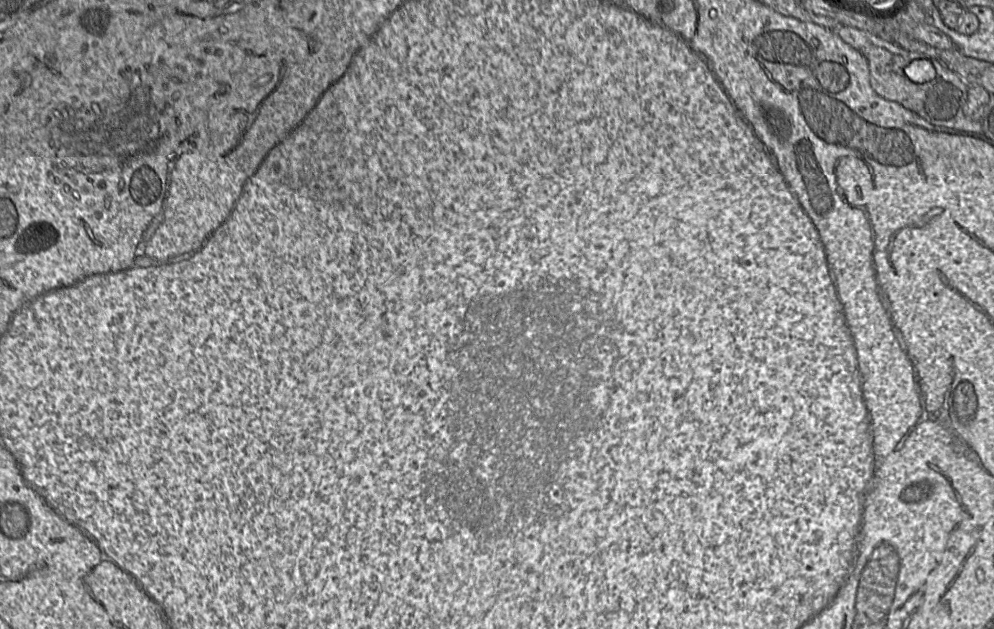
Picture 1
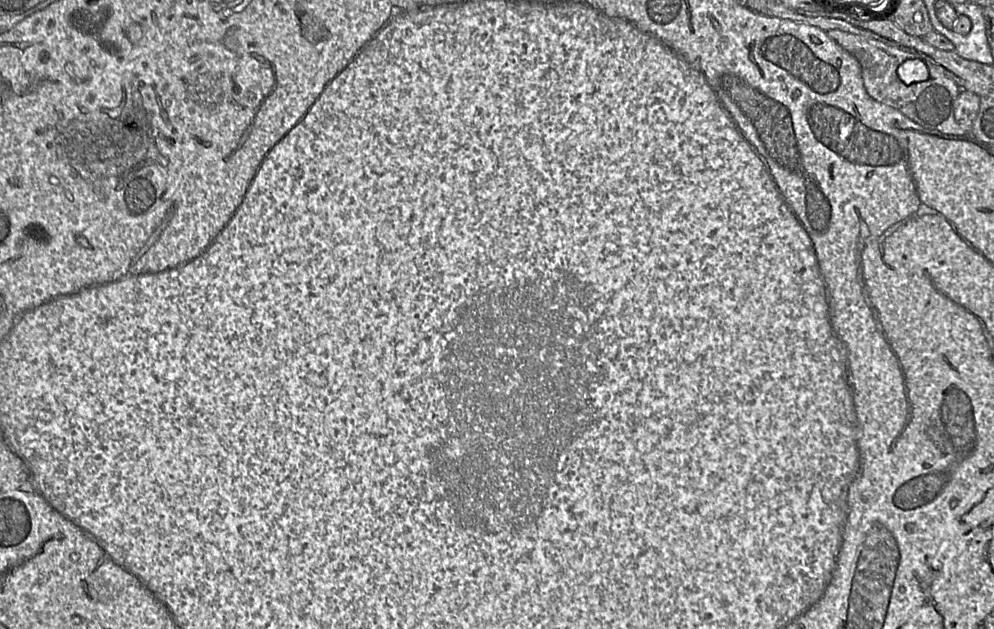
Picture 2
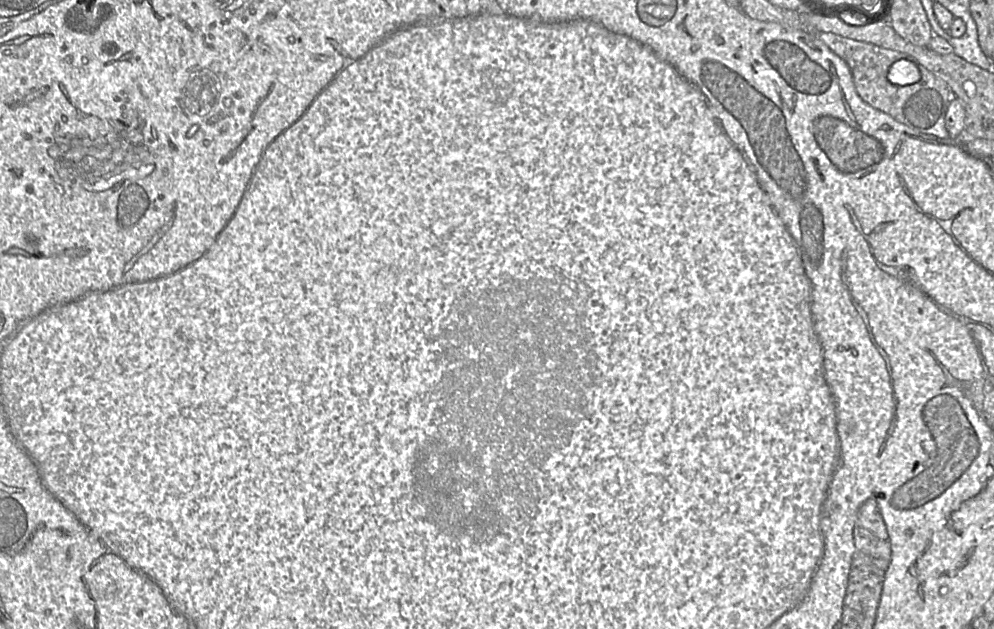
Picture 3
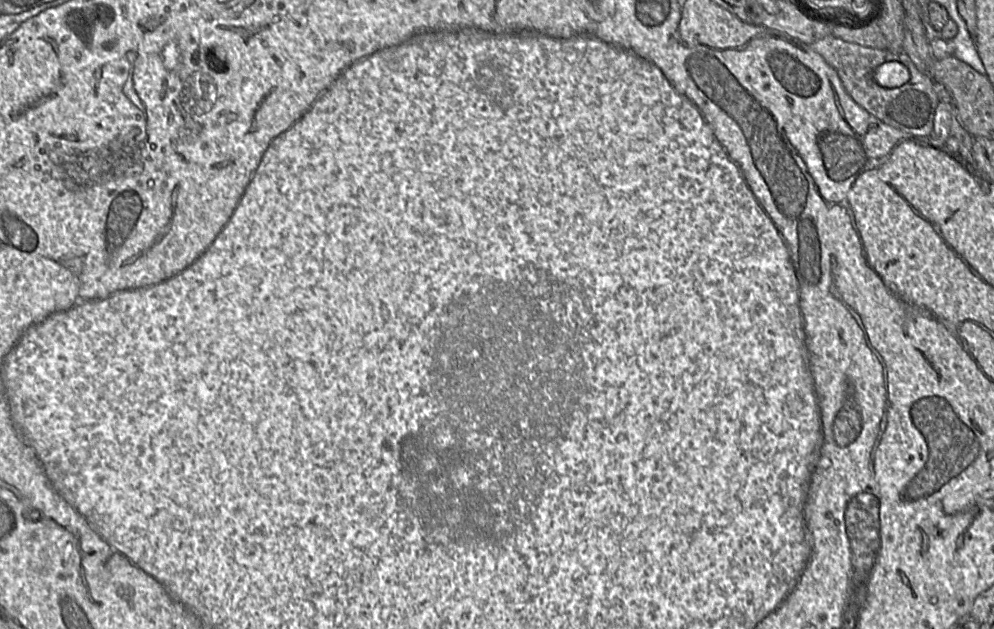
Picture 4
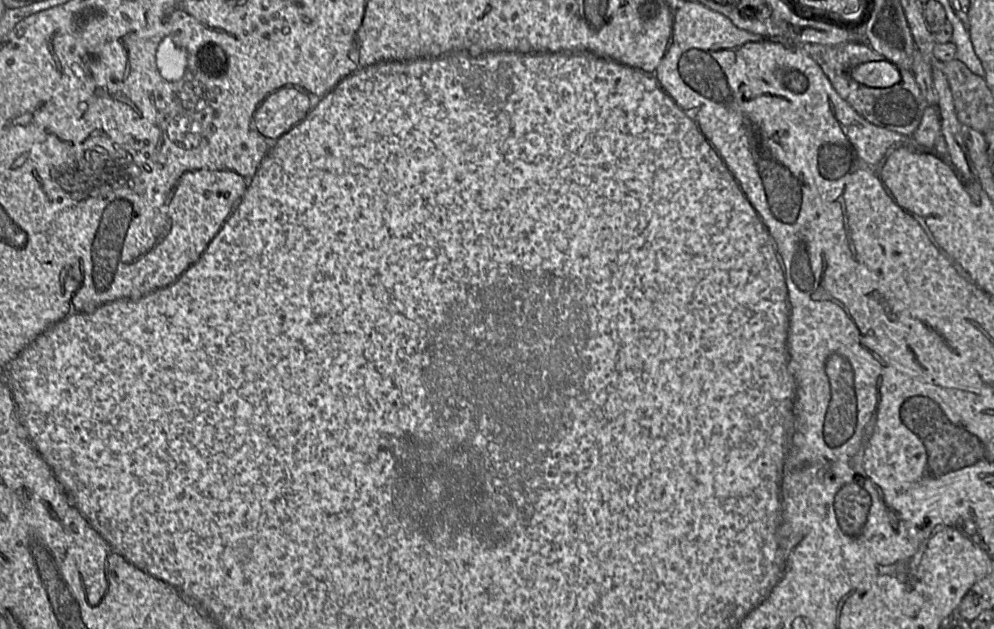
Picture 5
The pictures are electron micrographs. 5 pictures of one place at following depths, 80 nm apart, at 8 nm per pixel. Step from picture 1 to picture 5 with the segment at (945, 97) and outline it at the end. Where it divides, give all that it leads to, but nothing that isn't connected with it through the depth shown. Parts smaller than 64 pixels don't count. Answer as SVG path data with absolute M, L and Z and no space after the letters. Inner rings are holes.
M846 42L837 45L798 44L802 53L813 59L830 80L838 95L860 116L871 124L911 136L918 128L925 109L929 106L921 94L912 71L899 69L901 80L892 87L878 89L859 83L850 76L850 71L863 63L884 61L885 57L866 43Z

